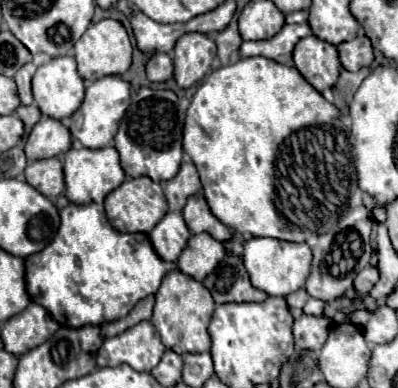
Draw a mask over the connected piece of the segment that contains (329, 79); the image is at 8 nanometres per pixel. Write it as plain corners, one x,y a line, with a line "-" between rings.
308,35
294,47
294,67
316,91
324,91
332,87
340,75
338,51
332,43

